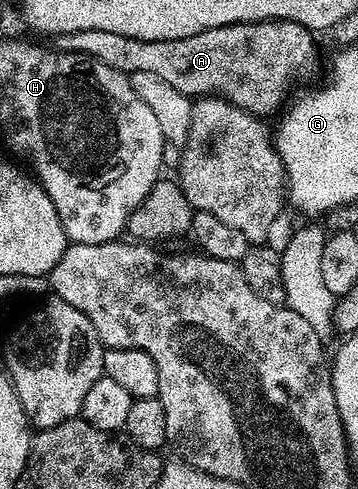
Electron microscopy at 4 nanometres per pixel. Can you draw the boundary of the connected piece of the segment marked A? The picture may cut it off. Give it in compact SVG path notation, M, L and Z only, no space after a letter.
M257 20L247 24L216 26L200 34L192 34L192 38L175 40L137 40L124 34L112 34L112 30L80 30L57 37L56 47L59 52L79 52L91 56L104 62L104 66L112 66L127 74L143 71L156 79L168 82L173 90L191 98L220 96L238 108L253 112L259 118L267 118L266 116L272 115L274 111L277 113L291 99L290 87L297 80L306 80L317 70L318 48L314 45L314 40L315 33L296 22Z

